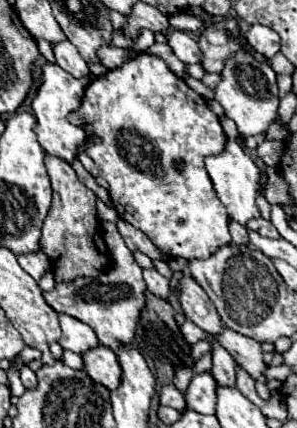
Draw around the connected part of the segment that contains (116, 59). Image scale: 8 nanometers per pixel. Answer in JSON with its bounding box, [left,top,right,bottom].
[96,46,136,70]

